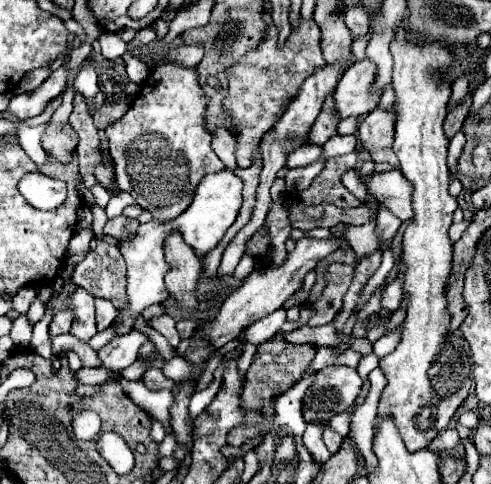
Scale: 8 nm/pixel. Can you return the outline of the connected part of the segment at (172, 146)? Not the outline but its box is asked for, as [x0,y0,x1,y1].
[106,64,226,222]

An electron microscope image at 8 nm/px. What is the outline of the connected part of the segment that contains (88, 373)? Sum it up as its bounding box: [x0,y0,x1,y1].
[74,368,120,384]

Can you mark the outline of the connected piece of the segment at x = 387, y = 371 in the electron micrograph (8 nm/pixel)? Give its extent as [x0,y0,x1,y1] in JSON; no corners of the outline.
[378,24,472,452]

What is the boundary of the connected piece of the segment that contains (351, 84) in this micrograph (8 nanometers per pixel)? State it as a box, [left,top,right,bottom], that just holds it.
[334,60,378,120]

